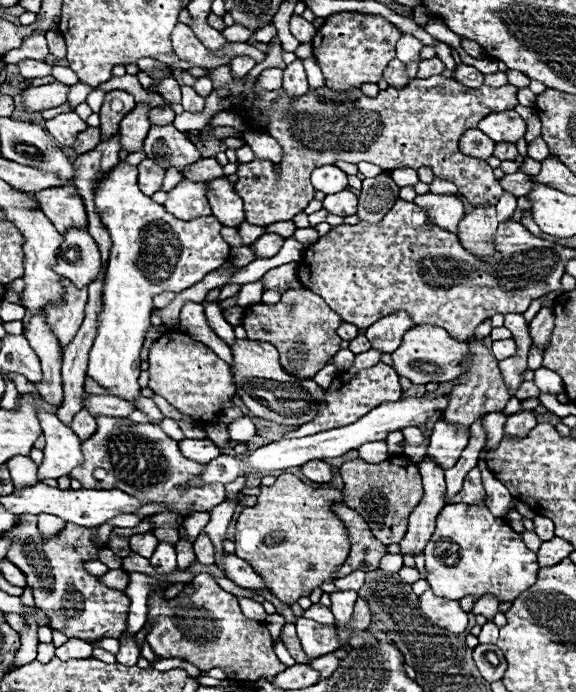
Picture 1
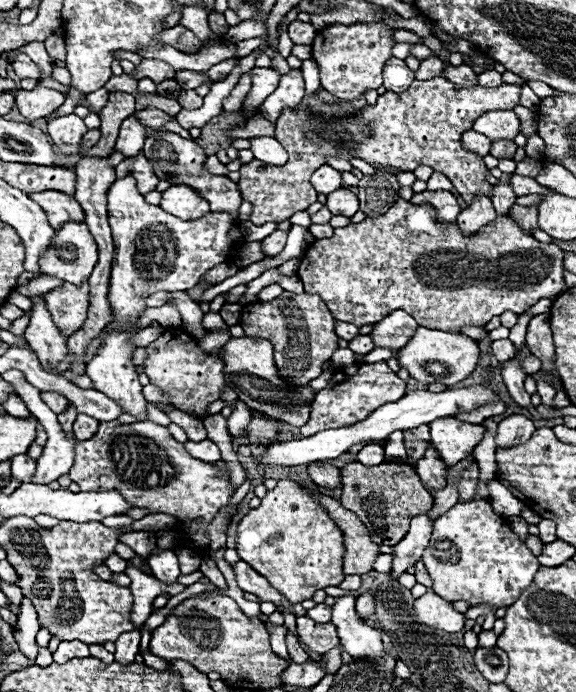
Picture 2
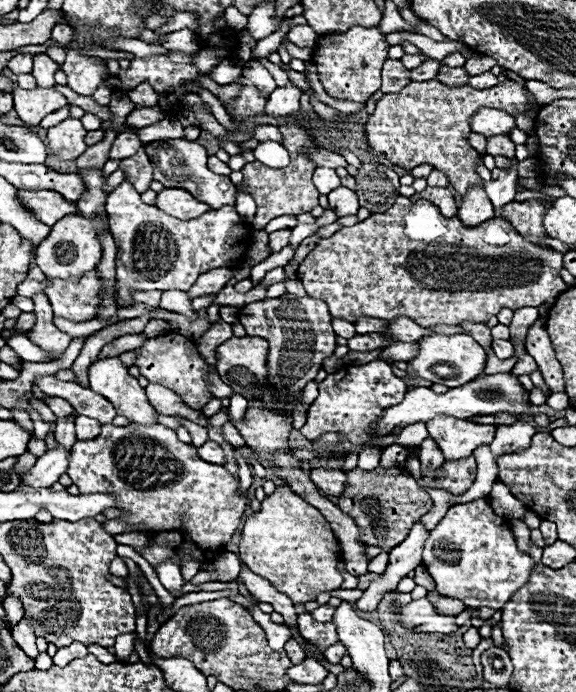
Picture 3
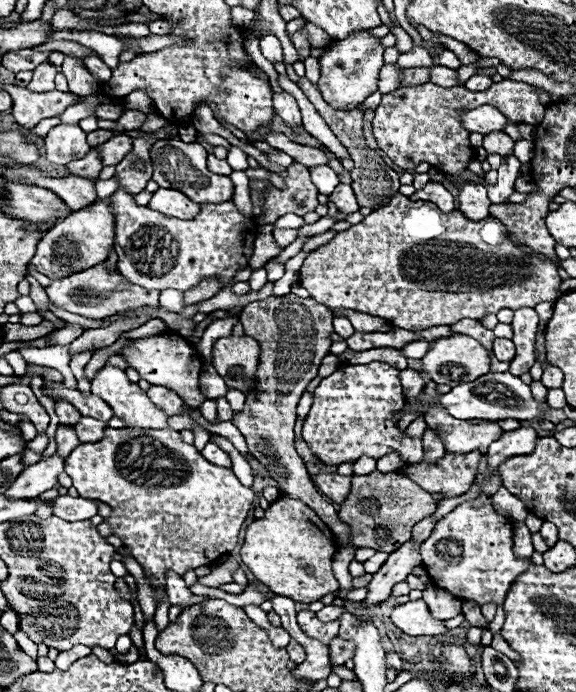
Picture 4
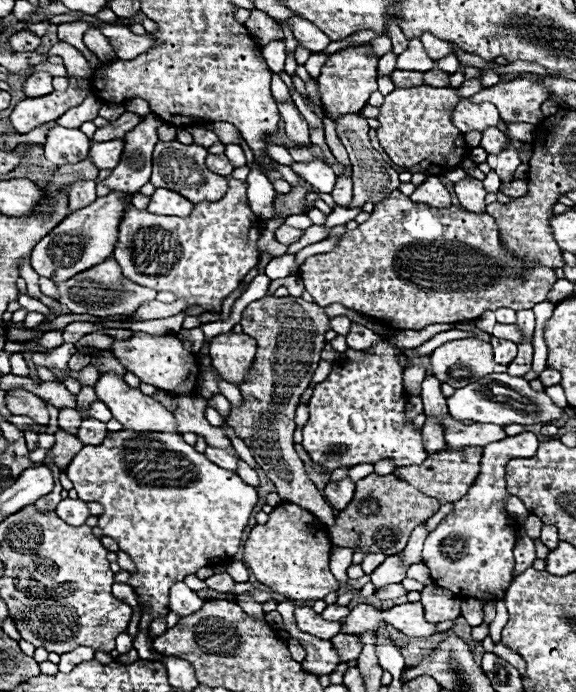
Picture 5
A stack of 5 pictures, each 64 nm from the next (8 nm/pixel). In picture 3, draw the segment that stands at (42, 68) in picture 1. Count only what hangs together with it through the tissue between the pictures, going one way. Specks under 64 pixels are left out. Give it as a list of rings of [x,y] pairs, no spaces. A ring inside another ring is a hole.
[[[16,54],[8,62],[8,68],[14,74],[32,74],[32,54]]]

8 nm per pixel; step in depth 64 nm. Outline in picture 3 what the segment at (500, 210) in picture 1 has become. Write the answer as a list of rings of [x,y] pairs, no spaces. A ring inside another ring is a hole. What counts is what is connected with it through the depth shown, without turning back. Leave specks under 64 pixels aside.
[[[512,160],[512,168],[510,170],[502,170],[500,176],[496,180],[484,181],[484,190],[488,192],[488,198],[492,200],[494,208],[502,208],[510,202],[514,202],[516,196],[516,164],[518,160]]]

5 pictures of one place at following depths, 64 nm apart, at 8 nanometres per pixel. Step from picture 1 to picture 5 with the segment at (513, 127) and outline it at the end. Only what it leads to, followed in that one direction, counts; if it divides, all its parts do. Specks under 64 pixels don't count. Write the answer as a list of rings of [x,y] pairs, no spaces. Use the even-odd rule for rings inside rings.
[[[468,100],[460,102],[454,110],[454,124],[462,130],[462,132],[484,132],[490,126],[498,126],[500,114],[496,110],[496,106],[484,102],[484,104],[472,104]]]

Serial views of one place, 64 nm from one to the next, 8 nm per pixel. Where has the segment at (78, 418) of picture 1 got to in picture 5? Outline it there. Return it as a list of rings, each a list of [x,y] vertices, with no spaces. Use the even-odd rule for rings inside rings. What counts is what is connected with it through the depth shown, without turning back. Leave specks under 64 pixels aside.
[[[86,418],[82,420],[80,428],[78,428],[78,438],[84,444],[100,444],[104,434],[108,434],[106,424],[104,422],[96,422],[96,418]]]

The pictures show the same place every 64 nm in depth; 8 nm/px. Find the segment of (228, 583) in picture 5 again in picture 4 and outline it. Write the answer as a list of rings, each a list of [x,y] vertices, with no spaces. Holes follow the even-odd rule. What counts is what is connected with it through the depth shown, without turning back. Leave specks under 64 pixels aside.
[[[228,554],[228,556],[222,558],[222,562],[214,564],[214,568],[212,568],[210,574],[200,576],[198,582],[204,584],[204,586],[210,586],[210,588],[216,588],[216,586],[234,582],[234,572],[236,570],[238,570],[238,560],[232,554]]]

